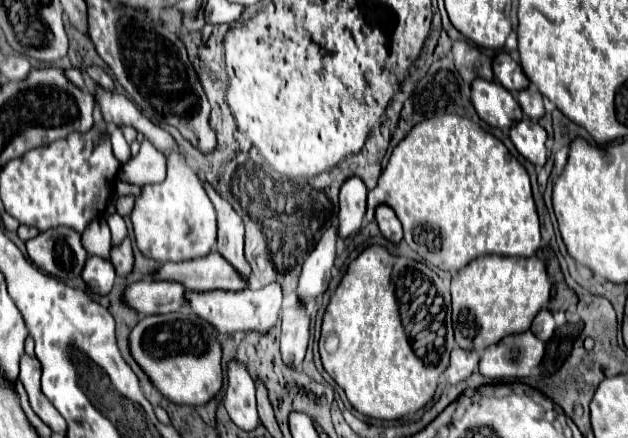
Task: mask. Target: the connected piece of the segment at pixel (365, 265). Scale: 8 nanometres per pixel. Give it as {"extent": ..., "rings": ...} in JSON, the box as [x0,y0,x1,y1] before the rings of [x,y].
{"extent":[319,246,449,420],"rings":[[[369,246],[367,250],[359,254],[357,260],[349,264],[341,284],[337,286],[325,310],[321,340],[319,340],[319,352],[321,352],[321,360],[327,374],[345,390],[347,400],[357,412],[377,420],[399,420],[427,406],[437,390],[439,376],[445,372],[449,364],[447,356],[443,356],[443,360],[437,366],[431,366],[431,364],[427,366],[423,364],[423,360],[415,356],[411,342],[405,334],[405,328],[401,324],[399,300],[397,300],[395,284],[391,276],[395,262],[397,258],[391,256],[383,246]]]}

